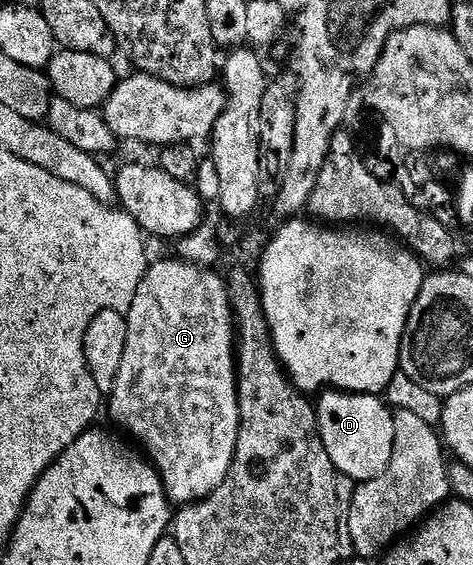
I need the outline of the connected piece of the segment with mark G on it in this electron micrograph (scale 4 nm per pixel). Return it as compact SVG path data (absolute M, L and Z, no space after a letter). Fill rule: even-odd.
M180 258L161 260L150 263L145 271L143 282L139 282L139 290L135 290L135 302L131 302L125 317L127 322L127 347L123 349L123 362L119 366L119 378L115 378L115 386L107 396L107 412L121 428L126 428L138 440L140 451L144 453L150 464L156 468L165 487L165 495L174 505L194 504L197 500L207 498L219 486L223 486L223 478L233 465L235 450L239 442L241 429L241 411L239 410L239 394L237 393L237 325L233 318L233 303L229 301L229 285L224 275L220 276L213 268L202 268L199 264L191 264Z

